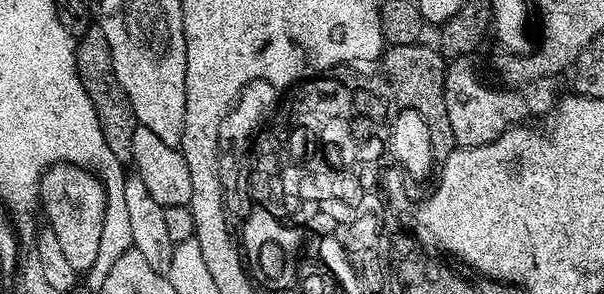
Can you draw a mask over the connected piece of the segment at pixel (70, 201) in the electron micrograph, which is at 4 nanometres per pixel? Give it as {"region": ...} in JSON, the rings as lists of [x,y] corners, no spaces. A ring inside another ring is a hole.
{"region":[[[56,164],[42,176],[39,201],[43,215],[48,216],[48,226],[59,239],[68,263],[79,274],[86,274],[96,261],[104,227],[106,188],[101,179],[91,169],[79,168],[76,164]]]}

